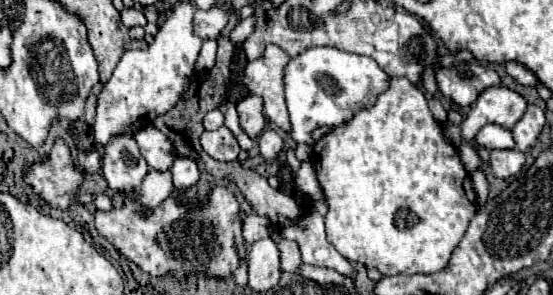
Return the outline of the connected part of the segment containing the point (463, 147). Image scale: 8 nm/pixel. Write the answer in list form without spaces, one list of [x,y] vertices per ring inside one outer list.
[[[461,144],[459,146],[459,154],[466,168],[466,171],[471,174],[474,170],[476,170],[483,161],[479,157],[476,148],[470,144]]]

